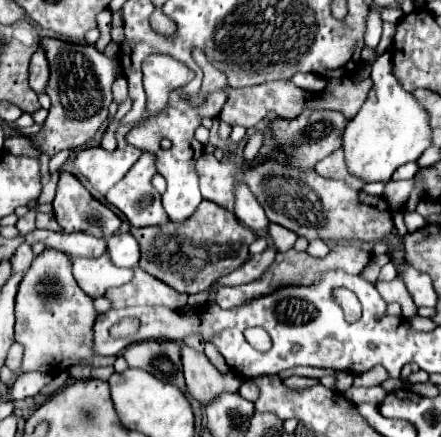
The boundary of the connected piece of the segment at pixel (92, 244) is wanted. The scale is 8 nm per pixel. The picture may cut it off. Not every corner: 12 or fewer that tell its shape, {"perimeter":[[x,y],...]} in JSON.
{"perimeter":[[34,229],[26,243],[44,243],[66,255],[100,257],[106,239],[88,233]]}

